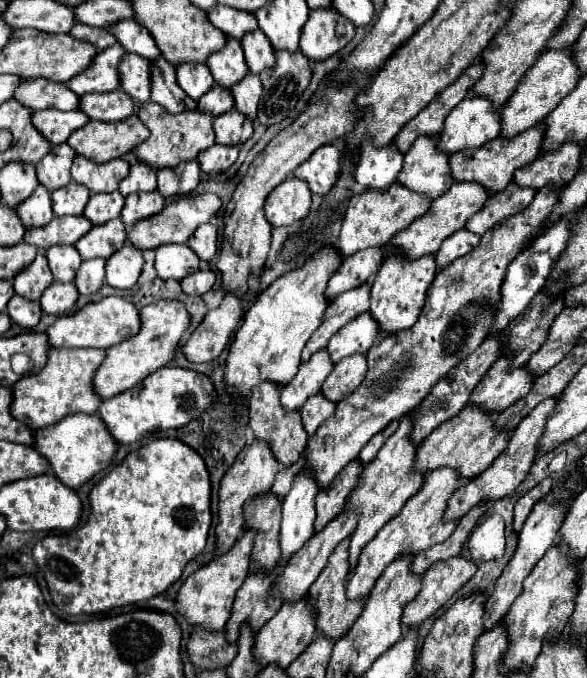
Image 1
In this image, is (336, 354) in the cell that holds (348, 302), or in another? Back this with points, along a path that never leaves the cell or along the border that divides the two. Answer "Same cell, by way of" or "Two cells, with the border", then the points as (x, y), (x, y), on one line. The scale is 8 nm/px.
Two cells, with the border (326, 349), (330, 338), (338, 330), (341, 330), (342, 326), (349, 324), (356, 316), (369, 312)

